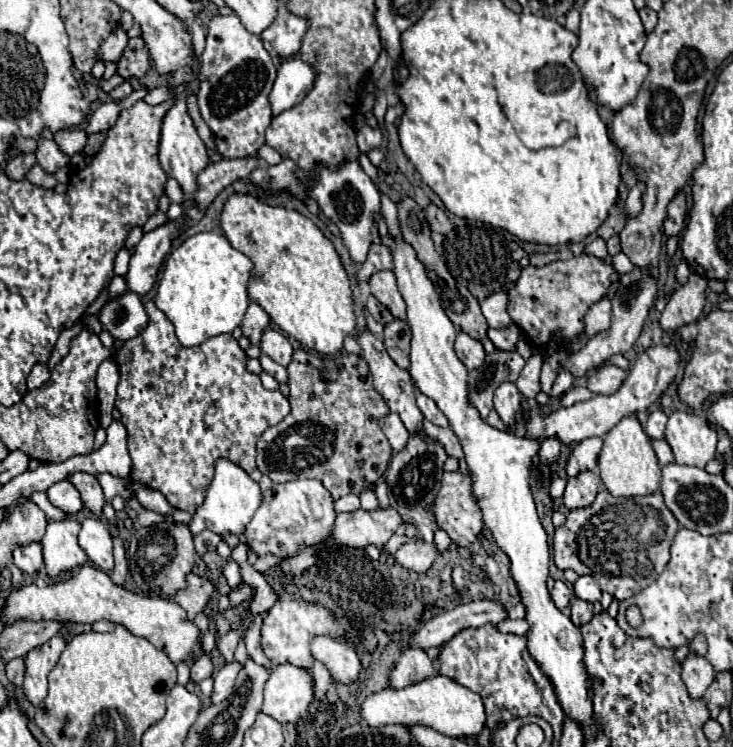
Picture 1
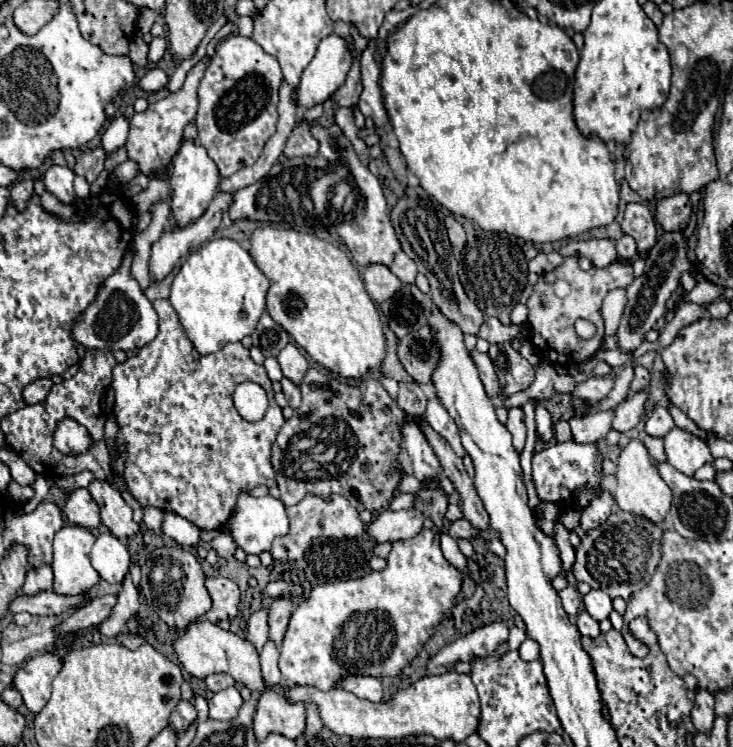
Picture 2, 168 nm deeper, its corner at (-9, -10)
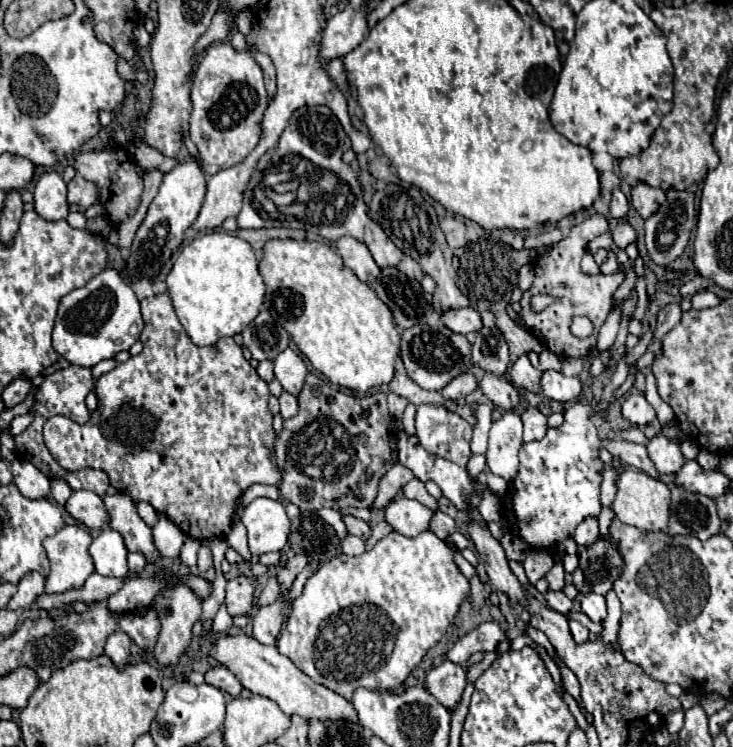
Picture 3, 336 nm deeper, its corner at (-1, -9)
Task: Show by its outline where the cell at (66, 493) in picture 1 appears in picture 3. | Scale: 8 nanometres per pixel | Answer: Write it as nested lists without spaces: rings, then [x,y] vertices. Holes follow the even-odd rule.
[[[73,491],[69,501],[65,503],[65,509],[89,529],[101,531],[109,527],[111,519],[105,509],[105,503],[93,491]]]

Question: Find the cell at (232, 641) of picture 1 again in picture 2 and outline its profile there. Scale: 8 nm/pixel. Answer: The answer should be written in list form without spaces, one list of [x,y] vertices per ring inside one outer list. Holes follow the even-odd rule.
[[[267,608],[255,612],[249,622],[247,622],[247,640],[251,640],[251,644],[255,644],[255,650],[259,652],[263,648],[263,644],[267,642]]]

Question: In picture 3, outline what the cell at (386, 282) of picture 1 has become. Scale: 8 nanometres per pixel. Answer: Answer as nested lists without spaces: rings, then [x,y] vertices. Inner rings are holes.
[[[339,237],[335,241],[335,245],[337,245],[337,253],[341,255],[343,263],[349,269],[353,269],[353,273],[361,281],[367,281],[369,285],[373,285],[377,275],[379,275],[379,267],[373,261],[373,257],[371,257],[369,249],[365,247],[365,243],[359,243],[353,237]]]

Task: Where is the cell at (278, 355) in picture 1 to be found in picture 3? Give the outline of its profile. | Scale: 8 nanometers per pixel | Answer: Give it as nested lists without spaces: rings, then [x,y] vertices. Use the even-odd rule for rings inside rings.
[[[285,349],[283,353],[277,355],[273,363],[275,363],[275,377],[279,379],[283,389],[291,395],[299,395],[307,377],[307,365],[301,359],[301,355],[295,353],[293,349]]]

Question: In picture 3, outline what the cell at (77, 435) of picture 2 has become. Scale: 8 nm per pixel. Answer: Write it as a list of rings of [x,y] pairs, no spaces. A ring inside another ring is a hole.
[[[169,295],[143,299],[141,313],[145,321],[141,333],[143,351],[97,379],[95,393],[99,405],[97,411],[91,413],[89,423],[77,425],[61,415],[49,417],[43,429],[45,445],[63,469],[79,471],[91,467],[105,471],[117,491],[129,495],[133,501],[151,503],[189,537],[197,541],[213,537],[225,539],[231,531],[235,505],[243,491],[255,483],[275,487],[281,483],[281,471],[273,465],[275,431],[273,415],[267,409],[269,387],[231,337],[219,339],[219,343],[211,347],[195,347],[183,331]],[[169,331],[179,333],[175,347],[165,345]],[[145,411],[155,419],[145,419]]]

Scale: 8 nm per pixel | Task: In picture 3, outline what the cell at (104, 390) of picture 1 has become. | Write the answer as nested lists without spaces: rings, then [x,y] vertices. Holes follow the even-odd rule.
[[[141,501],[141,503],[137,503],[137,513],[141,515],[141,519],[143,519],[143,521],[145,521],[149,527],[151,527],[151,525],[155,527],[155,523],[159,521],[157,511],[155,511],[155,509],[153,509],[149,503],[143,503],[143,501]]]

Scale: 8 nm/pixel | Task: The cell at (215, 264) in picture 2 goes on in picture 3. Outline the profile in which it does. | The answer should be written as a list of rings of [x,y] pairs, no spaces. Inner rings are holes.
[[[213,231],[193,239],[179,253],[167,275],[167,287],[175,313],[197,347],[207,347],[221,337],[241,333],[257,317],[265,299],[265,283],[251,245],[225,231]]]

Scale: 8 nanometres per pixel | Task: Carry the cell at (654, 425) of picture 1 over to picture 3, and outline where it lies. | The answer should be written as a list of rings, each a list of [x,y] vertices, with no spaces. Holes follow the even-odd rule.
[[[631,393],[623,399],[621,403],[621,415],[625,419],[629,419],[633,425],[647,425],[649,421],[653,421],[655,409],[647,403],[643,393]]]

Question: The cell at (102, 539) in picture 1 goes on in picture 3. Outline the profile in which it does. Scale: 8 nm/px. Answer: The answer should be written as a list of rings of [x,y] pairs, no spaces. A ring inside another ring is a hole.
[[[105,529],[91,543],[89,553],[95,561],[95,571],[105,577],[125,577],[127,575],[127,547],[119,531]]]

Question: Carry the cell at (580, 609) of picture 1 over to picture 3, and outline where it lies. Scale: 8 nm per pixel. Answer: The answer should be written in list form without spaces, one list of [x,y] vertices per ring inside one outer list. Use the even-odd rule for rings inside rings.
[[[569,621],[569,627],[571,627],[571,635],[573,635],[575,643],[585,643],[587,641],[587,637],[589,637],[589,629],[587,627],[583,627],[577,621]]]

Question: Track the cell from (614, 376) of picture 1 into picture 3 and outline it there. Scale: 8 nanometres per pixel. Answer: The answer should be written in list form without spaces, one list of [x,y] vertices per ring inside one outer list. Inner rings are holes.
[[[549,369],[541,373],[541,389],[543,389],[543,395],[549,399],[569,403],[579,397],[581,381],[579,377],[565,377],[563,373]]]

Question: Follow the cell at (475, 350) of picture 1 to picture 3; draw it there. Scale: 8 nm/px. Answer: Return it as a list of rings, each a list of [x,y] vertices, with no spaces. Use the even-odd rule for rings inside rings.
[[[485,373],[483,379],[481,379],[481,391],[499,407],[499,409],[505,409],[505,411],[511,411],[519,405],[519,393],[515,391],[515,387],[505,381],[505,379],[499,379],[497,375],[493,373]]]

